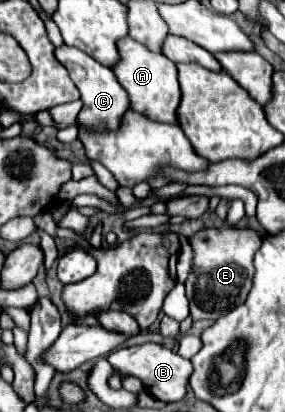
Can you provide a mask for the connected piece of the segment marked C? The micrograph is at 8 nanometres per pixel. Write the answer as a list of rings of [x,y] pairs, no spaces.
[[[61,45],[55,49],[55,59],[59,59],[59,63],[63,63],[63,67],[69,71],[69,77],[73,79],[73,83],[77,85],[79,93],[81,93],[81,101],[83,101],[83,109],[79,113],[79,125],[81,127],[89,127],[95,131],[107,131],[107,129],[117,129],[123,113],[129,107],[129,97],[123,91],[123,87],[117,83],[113,71],[101,63],[97,63],[95,59],[91,59],[87,53],[75,49],[75,47],[67,47]]]

